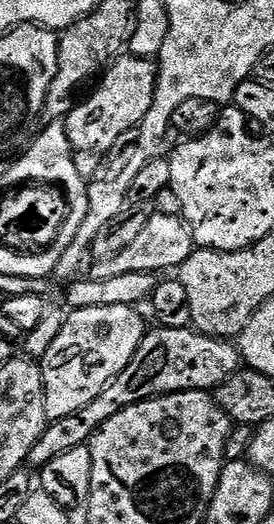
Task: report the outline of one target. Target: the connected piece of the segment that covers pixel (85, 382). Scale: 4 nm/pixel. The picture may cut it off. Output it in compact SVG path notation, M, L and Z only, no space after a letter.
M90 306L89 308L78 308L67 313L62 334L54 338L50 350L39 361L40 369L44 375L44 405L46 406L46 418L51 422L66 418L66 414L74 414L82 410L82 406L90 406L102 390L126 366L130 366L130 358L138 350L138 346L144 340L146 325L139 316L137 309L133 306Z

